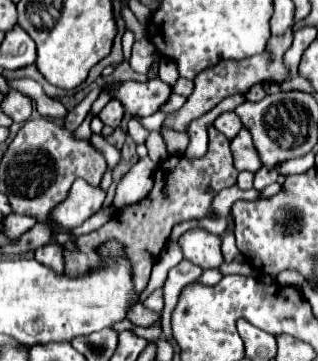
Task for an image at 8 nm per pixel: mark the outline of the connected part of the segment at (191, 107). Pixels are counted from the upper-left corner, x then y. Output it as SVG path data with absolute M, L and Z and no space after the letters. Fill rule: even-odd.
M289 29L289 33L285 33L283 37L271 37L271 39L269 39L269 45L267 45L267 51L261 53L261 55L257 55L257 57L239 59L239 61L231 61L231 59L229 59L229 61L219 61L219 65L213 65L213 67L205 69L205 73L201 73L201 75L195 77L195 91L189 95L187 103L185 103L179 111L171 113L171 115L165 119L165 123L161 125L161 133L167 131L167 129L187 131L187 127L189 127L189 123L191 123L193 119L197 119L197 117L201 117L203 113L211 111L221 99L225 99L225 97L229 97L229 95L247 93L249 87L251 87L253 83L257 83L257 81L277 81L277 83L281 83L281 81L285 79L285 65L283 65L281 57L283 57L285 49L289 49L291 41L293 41L293 33L291 33L291 29ZM267 53L273 53L273 63L269 63Z

